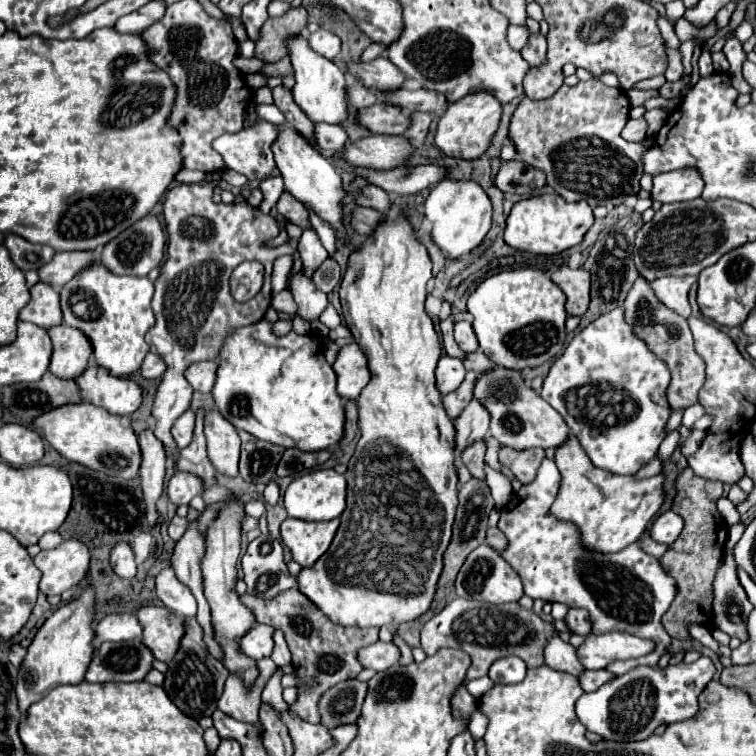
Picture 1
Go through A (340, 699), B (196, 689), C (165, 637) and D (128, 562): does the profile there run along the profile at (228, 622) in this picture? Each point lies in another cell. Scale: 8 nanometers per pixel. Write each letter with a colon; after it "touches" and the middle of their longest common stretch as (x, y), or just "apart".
A: apart
B: touches (225, 667)
C: apart
D: apart

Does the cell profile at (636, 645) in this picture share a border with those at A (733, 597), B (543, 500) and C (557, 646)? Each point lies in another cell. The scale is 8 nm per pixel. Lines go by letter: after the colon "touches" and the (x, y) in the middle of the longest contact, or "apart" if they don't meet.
A: apart
B: touches (633, 635)
C: touches (579, 659)

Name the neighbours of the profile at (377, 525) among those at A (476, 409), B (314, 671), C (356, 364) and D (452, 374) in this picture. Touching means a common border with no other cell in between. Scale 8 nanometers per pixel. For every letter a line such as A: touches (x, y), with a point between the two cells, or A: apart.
A: touches (454, 438)
B: touches (329, 617)
C: touches (367, 366)
D: touches (435, 377)

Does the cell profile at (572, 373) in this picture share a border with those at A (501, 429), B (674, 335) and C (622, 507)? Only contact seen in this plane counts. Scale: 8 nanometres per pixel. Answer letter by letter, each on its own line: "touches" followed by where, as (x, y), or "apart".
A: touches (559, 414)
B: touches (652, 354)
C: touches (593, 462)

